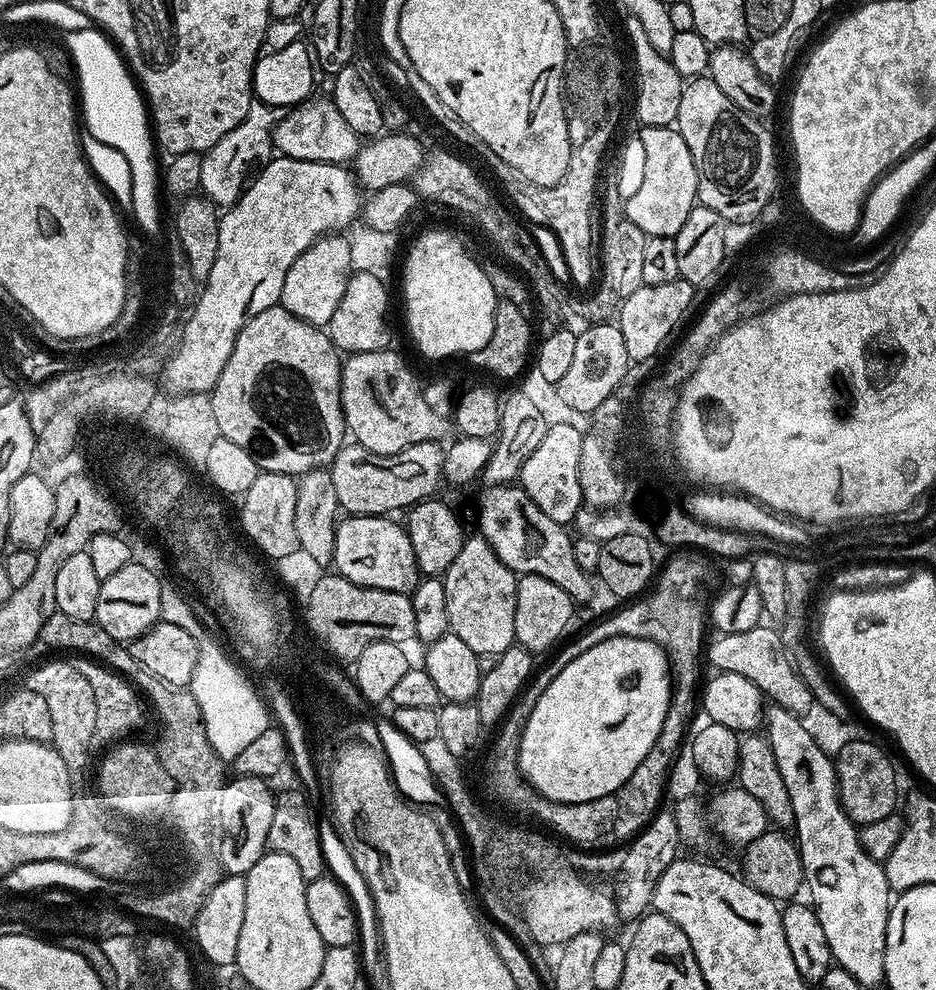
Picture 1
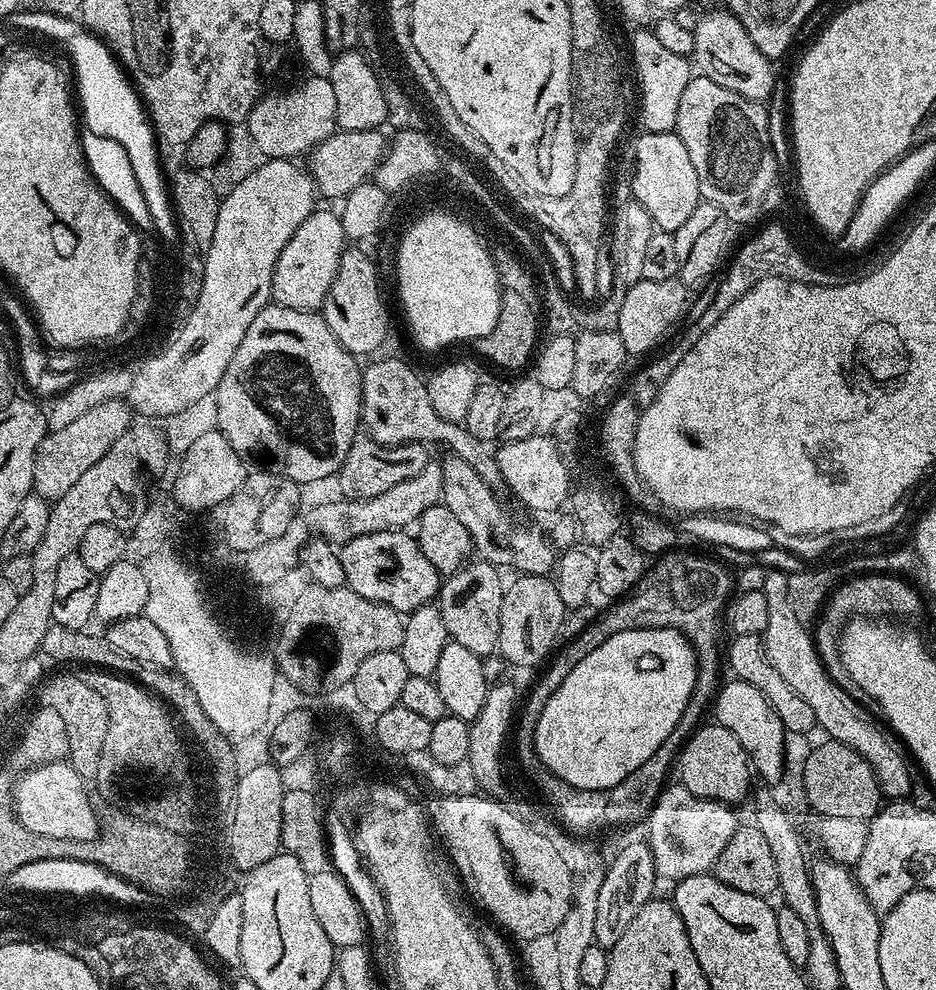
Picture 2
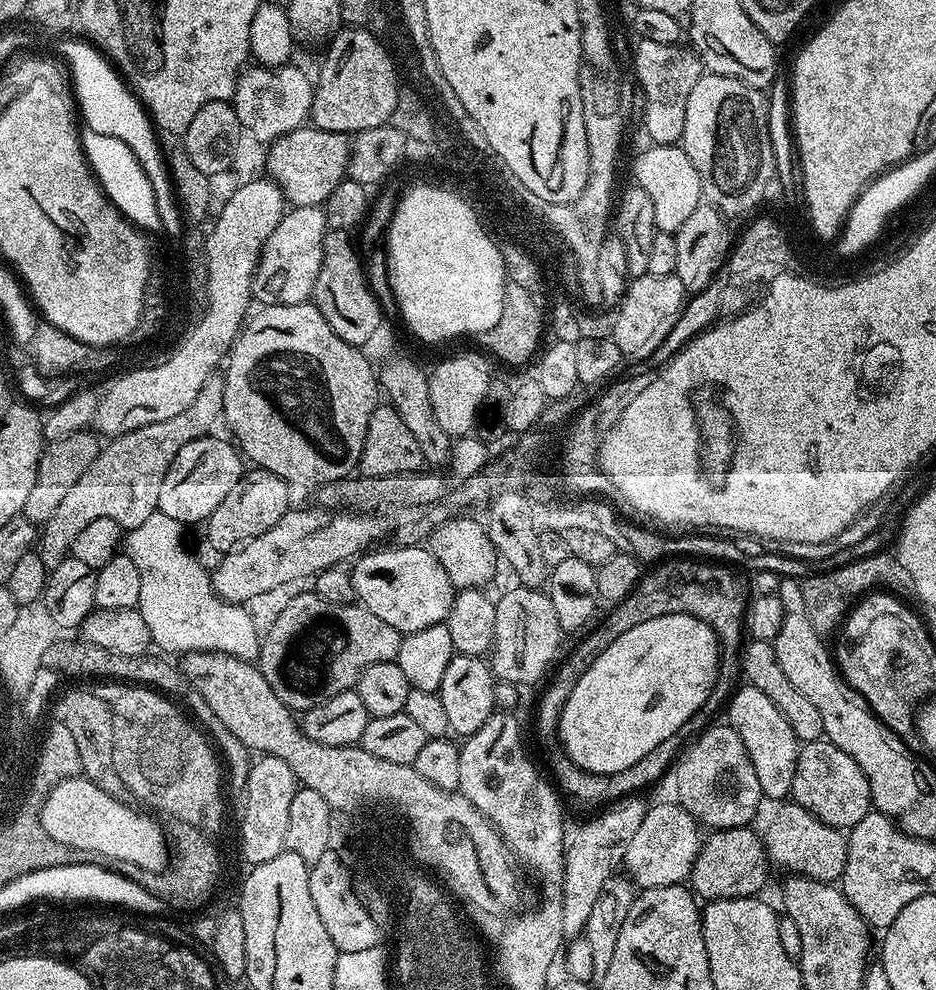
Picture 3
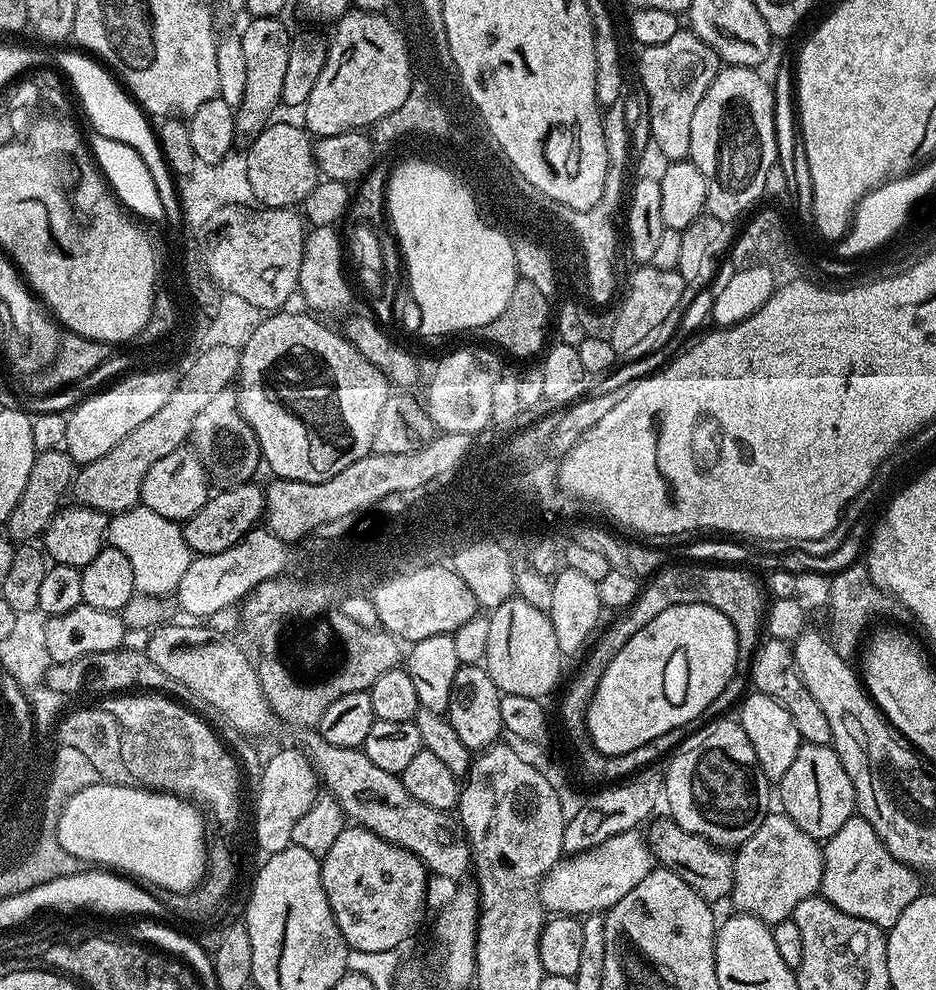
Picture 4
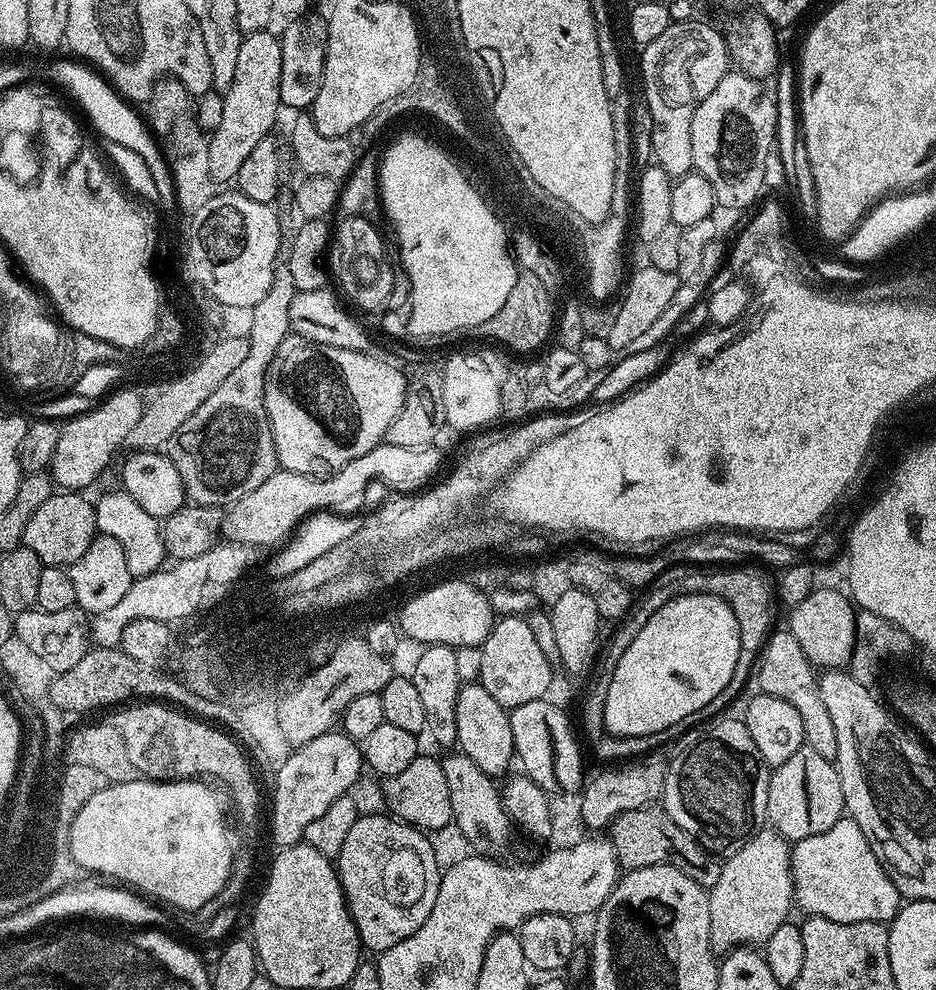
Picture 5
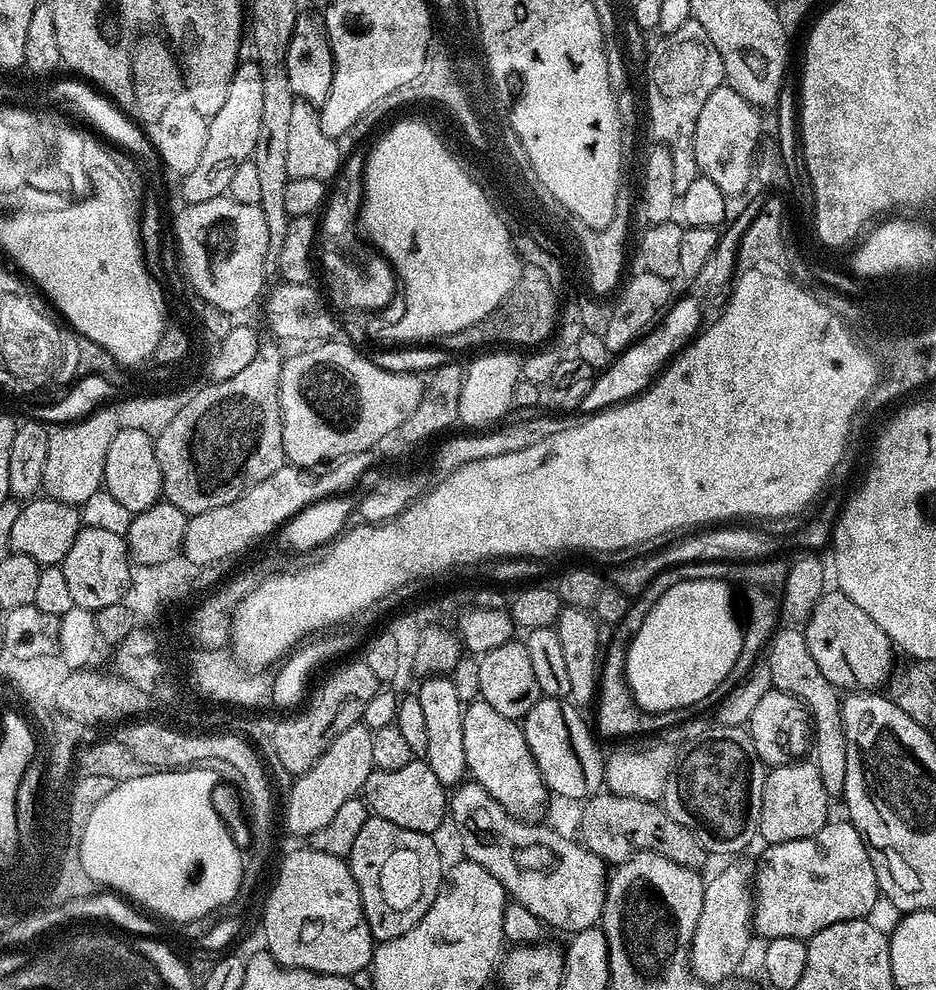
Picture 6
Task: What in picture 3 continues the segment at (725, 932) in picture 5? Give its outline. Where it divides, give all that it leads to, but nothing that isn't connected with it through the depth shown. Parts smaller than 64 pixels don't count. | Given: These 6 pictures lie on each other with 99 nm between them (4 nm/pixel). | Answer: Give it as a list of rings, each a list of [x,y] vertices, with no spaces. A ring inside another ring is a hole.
[[[784,802],[772,816],[768,829],[763,829],[762,839],[768,852],[769,861],[780,868],[789,868],[789,873],[806,878],[814,878],[818,882],[831,884],[839,881],[846,866],[847,835],[839,828],[823,824],[795,802]]]

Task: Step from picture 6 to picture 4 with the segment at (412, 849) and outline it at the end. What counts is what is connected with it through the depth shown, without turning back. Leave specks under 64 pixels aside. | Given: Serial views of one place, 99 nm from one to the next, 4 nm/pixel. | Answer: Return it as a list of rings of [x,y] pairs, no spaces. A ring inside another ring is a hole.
[[[346,826],[334,846],[326,850],[320,860],[322,874],[322,890],[326,890],[326,902],[330,902],[330,910],[334,914],[334,922],[354,951],[397,951],[403,940],[412,936],[412,931],[420,924],[424,916],[424,899],[428,896],[428,880],[430,873],[414,854],[404,848],[394,846],[378,834],[359,826]]]

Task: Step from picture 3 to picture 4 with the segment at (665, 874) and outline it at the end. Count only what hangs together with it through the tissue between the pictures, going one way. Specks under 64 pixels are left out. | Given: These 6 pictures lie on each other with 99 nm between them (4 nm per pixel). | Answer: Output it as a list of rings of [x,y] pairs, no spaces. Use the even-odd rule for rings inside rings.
[[[639,831],[624,832],[621,836],[610,838],[606,842],[599,844],[597,848],[591,848],[589,852],[580,852],[561,858],[557,864],[549,870],[548,875],[538,884],[538,895],[540,903],[552,914],[563,914],[585,918],[592,913],[604,914],[609,908],[613,908],[618,901],[626,898],[642,878],[646,878],[654,867],[654,857],[651,847],[643,835],[639,836]]]

